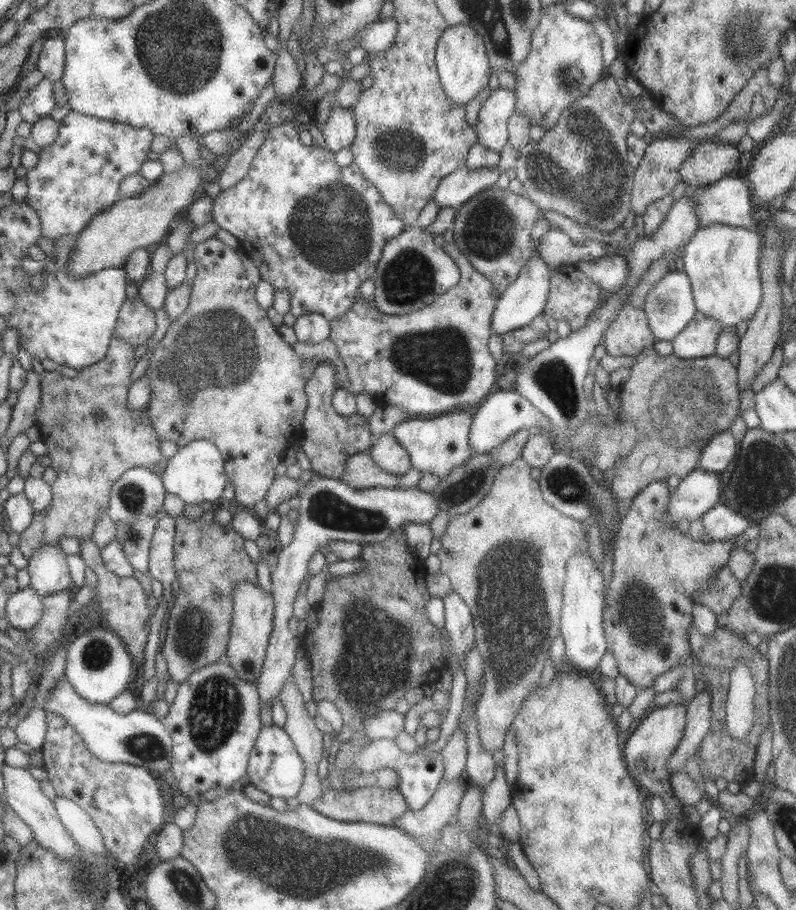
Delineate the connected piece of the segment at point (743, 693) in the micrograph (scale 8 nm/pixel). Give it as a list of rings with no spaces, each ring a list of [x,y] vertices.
[[[737,660],[737,663],[734,666],[731,666],[730,684],[725,708],[727,731],[731,734],[730,736],[736,738],[736,740],[746,738],[749,730],[752,728],[754,720],[754,697],[755,684],[750,667],[747,665],[747,662]]]

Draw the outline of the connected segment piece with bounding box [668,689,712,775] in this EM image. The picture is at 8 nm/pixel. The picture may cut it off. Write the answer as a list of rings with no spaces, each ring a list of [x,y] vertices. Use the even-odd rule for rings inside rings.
[[[704,689],[696,694],[692,700],[686,704],[686,728],[682,735],[680,745],[676,747],[668,759],[669,771],[671,775],[674,772],[682,770],[684,763],[689,756],[697,754],[702,740],[711,725],[711,696],[708,689]]]

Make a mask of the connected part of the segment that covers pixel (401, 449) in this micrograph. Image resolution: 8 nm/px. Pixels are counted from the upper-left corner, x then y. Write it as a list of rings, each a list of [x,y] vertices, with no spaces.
[[[388,432],[377,438],[370,454],[383,470],[399,477],[414,468],[411,455],[395,433]]]

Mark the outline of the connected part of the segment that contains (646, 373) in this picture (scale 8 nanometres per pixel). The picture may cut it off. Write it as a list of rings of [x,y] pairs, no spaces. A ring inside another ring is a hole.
[[[652,346],[637,355],[630,376],[618,391],[623,418],[637,430],[635,443],[613,468],[612,495],[624,517],[632,500],[652,482],[667,482],[671,476],[684,479],[696,469],[708,441],[730,430],[741,398],[736,366],[728,359],[716,354],[693,359],[678,358],[674,353],[660,356]]]

